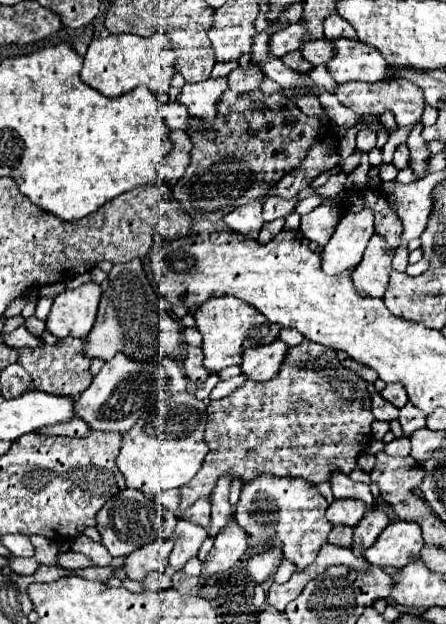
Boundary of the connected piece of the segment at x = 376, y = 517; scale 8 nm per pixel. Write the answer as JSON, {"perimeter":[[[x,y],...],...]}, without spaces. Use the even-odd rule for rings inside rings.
{"perimeter":[[[381,507],[369,509],[369,511],[365,513],[365,517],[361,519],[361,523],[355,527],[351,551],[353,551],[357,557],[363,557],[363,551],[369,549],[369,547],[375,543],[375,539],[377,539],[379,533],[387,527],[387,523],[389,523],[389,517],[387,517],[387,513],[385,513]]]}

